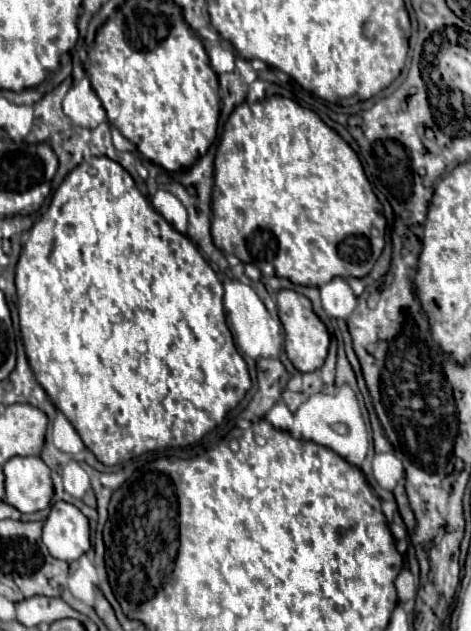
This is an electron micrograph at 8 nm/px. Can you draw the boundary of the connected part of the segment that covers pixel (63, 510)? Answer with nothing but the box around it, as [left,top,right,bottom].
[42,501,90,563]

